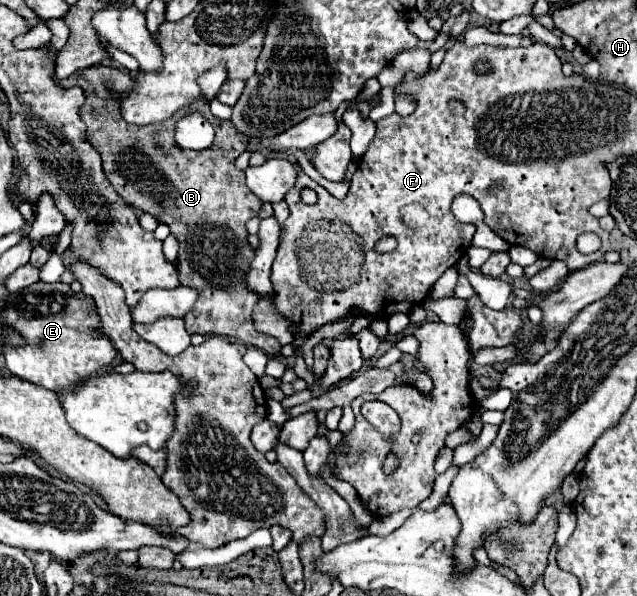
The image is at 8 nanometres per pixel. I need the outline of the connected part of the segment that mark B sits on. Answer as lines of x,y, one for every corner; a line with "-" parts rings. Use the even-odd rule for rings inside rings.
94,66
78,70
68,78
54,74
54,82
62,88
80,86
84,90
86,100
78,114
86,124
88,142
100,152
104,174
116,192
130,206
166,224
178,238
178,280
182,286
198,290
198,302
184,316
188,334
230,336
270,356
278,356
278,340
254,330
252,308
260,296
244,286
244,274
254,256
246,240
246,220
258,216
264,202
248,190
244,172
234,166
234,160
246,150
234,126
228,120
212,118
216,128
212,146
200,152
182,150
174,140
176,118
148,126
128,124
122,118
120,106
112,100
108,88
130,88
130,76
124,70

